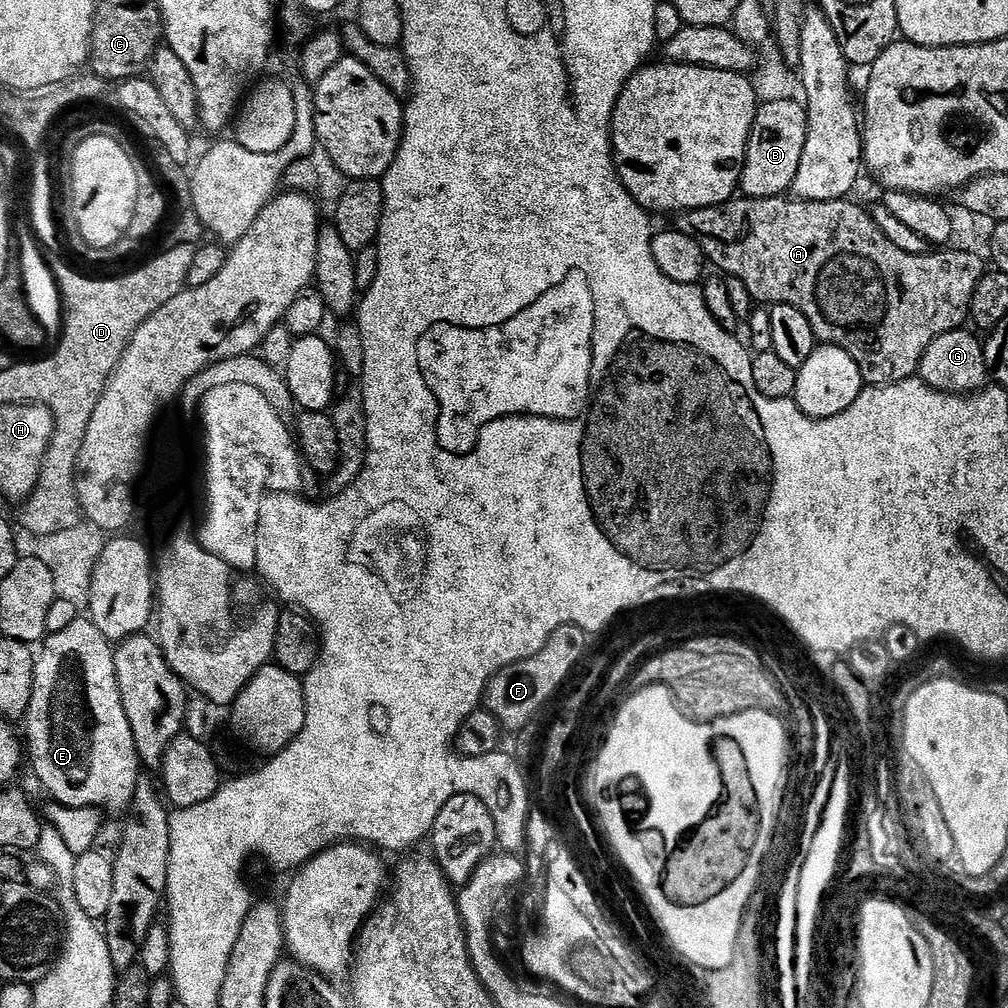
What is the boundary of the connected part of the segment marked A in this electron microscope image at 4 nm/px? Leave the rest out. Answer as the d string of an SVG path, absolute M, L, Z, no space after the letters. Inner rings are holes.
M767 196L761 200L751 198L733 198L715 213L716 216L716 264L721 273L729 277L736 277L745 283L746 290L752 295L757 305L785 304L797 307L809 319L817 341L821 345L840 347L850 354L858 364L861 378L865 385L879 386L881 384L897 384L903 380L911 380L921 371L925 363L925 356L930 344L940 335L948 331L963 329L969 319L971 299L974 298L975 287L986 273L986 264L980 261L981 257L970 252L955 252L953 250L932 250L927 255L908 254L901 245L891 240L878 225L872 221L872 216L864 208L851 204L851 199L843 200L798 200L784 196Z

